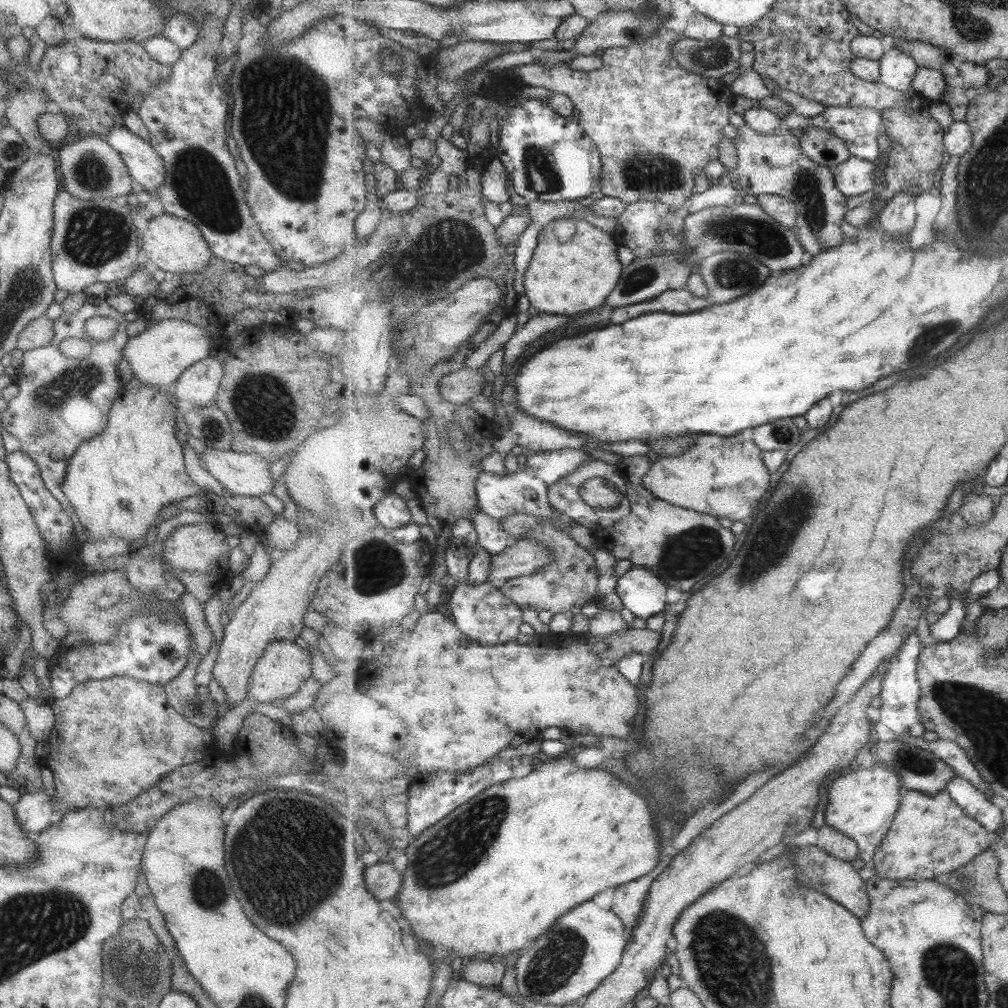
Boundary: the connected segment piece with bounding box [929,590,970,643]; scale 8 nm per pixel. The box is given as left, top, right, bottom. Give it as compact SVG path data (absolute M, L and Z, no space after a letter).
M951 590L951 609L929 626L929 642L949 642L962 632L963 620L967 616L966 605L963 604L965 594L970 590Z

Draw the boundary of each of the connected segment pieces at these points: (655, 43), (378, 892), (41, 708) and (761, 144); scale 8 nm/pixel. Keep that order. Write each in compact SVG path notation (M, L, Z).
M665 27L645 41L627 47L607 48L601 56L603 66L595 72L569 68L566 62L538 66L521 65L511 68L523 78L525 84L538 86L552 92L561 92L573 98L578 112L577 122L594 140L600 150L603 173L602 192L604 196L618 198L626 203L636 203L643 199L659 201L673 211L687 204L693 196L695 178L703 174L705 166L719 158L719 142L724 137L723 128L730 124L733 116L732 102L725 102L715 92L720 79L709 78L685 70L673 58L673 45L683 39Z
M369 862L369 868L365 872L366 885L376 895L377 900L388 903L402 890L401 873L401 868L397 870L393 864Z
M29 696L20 701L18 705L23 711L29 734L37 740L47 738L55 722L51 708L41 703L41 700Z
M745 125L736 132L733 143L738 154L738 166L734 174L740 190L756 197L774 194L795 202L799 210L796 226L799 242L813 257L825 249L843 244L844 219L850 210L847 207L847 197L837 186L834 170L809 159L801 151L801 139L793 136L788 128L766 135Z

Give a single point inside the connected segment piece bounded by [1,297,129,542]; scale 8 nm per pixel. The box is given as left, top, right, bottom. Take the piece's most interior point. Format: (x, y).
(61, 402)

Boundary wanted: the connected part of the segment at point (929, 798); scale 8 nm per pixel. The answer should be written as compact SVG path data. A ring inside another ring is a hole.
M946 790L930 793L906 791L892 830L874 858L877 875L889 880L932 880L941 874L953 873L981 853L992 849L997 834L988 832L972 818Z

